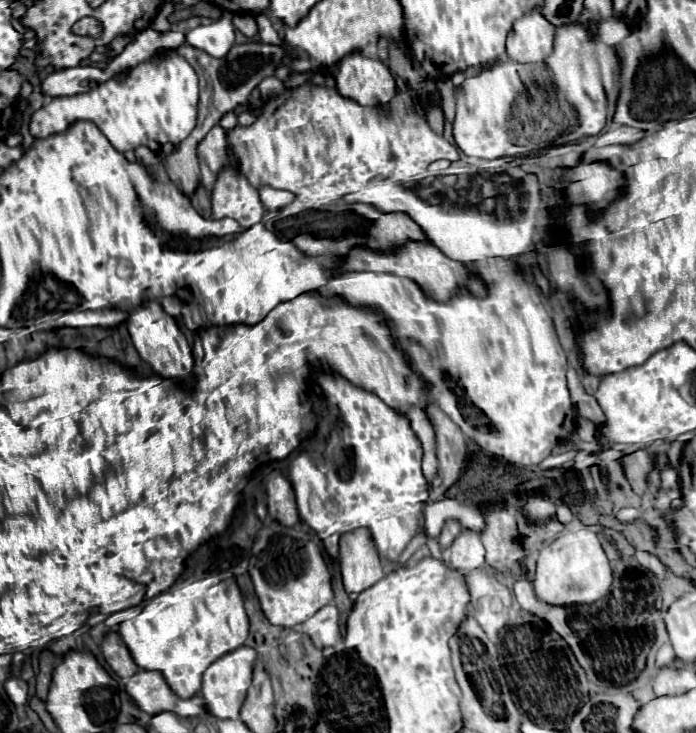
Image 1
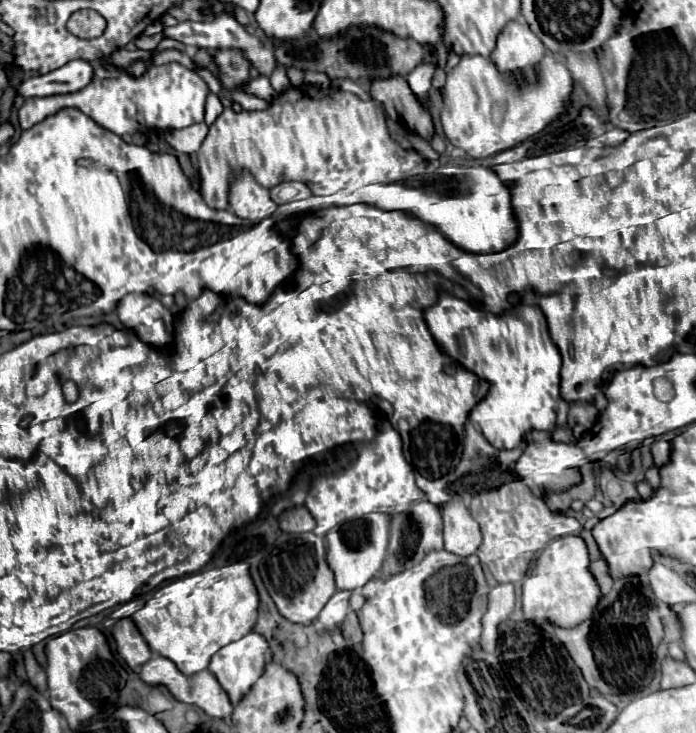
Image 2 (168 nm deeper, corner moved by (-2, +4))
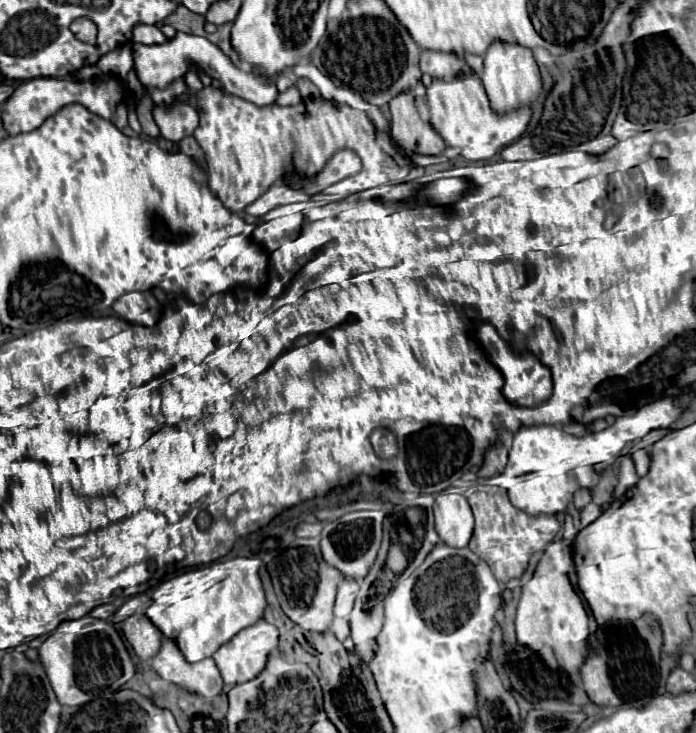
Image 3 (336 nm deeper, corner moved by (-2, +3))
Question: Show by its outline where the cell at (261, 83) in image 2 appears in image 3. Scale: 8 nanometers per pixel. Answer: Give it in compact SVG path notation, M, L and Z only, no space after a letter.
M177 32L177 36L165 44L155 44L155 46L145 46L145 44L135 44L135 72L139 82L145 88L163 88L175 82L175 78L181 78L187 70L199 70L205 72L209 78L215 78L223 84L223 88L255 106L269 106L275 104L279 90L275 88L273 82L267 82L261 74L257 72L245 72L233 66L229 58L207 38L201 36L191 36Z

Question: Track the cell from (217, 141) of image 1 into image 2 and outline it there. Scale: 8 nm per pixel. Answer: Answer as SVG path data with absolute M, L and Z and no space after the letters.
M199 123L199 125L191 125L187 129L179 129L179 131L169 131L167 133L167 143L181 153L193 155L199 151L199 147L203 145L205 137L207 137L207 123Z

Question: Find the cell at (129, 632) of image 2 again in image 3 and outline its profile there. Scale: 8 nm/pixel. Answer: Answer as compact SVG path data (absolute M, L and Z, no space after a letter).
M143 612L133 614L123 622L123 634L141 660L153 658L159 652L163 640L159 628Z

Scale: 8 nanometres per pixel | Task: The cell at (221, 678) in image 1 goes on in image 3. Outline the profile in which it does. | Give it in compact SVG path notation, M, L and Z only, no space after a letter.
M263 618L259 622L255 622L253 626L247 626L243 630L239 630L239 634L235 634L229 642L225 642L215 654L213 654L213 660L225 680L225 684L239 684L239 682L247 682L255 676L261 674L261 670L265 668L265 662L267 662L267 656L269 652L279 644L279 630L277 626L265 622Z

